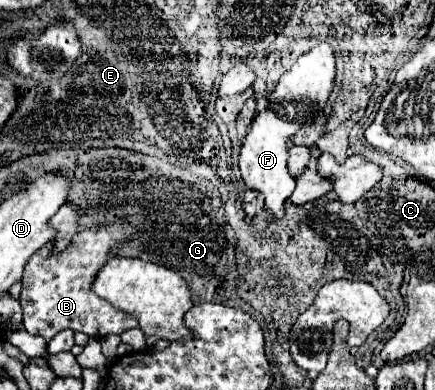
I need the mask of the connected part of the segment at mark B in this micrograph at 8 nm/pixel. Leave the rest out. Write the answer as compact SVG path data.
M116 219L110 225L98 225L96 229L80 231L62 253L50 253L52 243L46 243L42 249L38 249L30 257L30 263L26 263L22 277L20 305L24 309L22 325L26 331L50 341L64 329L82 331L88 337L102 339L106 335L120 335L126 329L138 327L134 315L110 307L110 303L92 291L92 281L98 271L106 265L108 259L114 257L114 251L120 249L124 241L130 241L136 235L138 229L128 219Z

